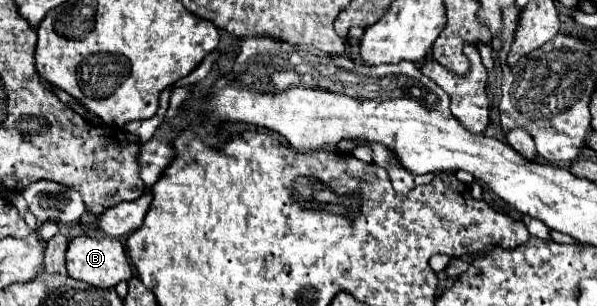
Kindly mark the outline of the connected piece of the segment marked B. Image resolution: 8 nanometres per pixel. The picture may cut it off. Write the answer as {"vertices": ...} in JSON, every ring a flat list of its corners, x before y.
{"vertices":[[76,237,68,243,68,251,66,251,66,267,68,267,68,275,84,281,92,287,98,289,112,289,116,287,120,281,130,281,132,279,132,267,128,263,128,257,124,253,124,247,120,241,110,239,110,237]]}

